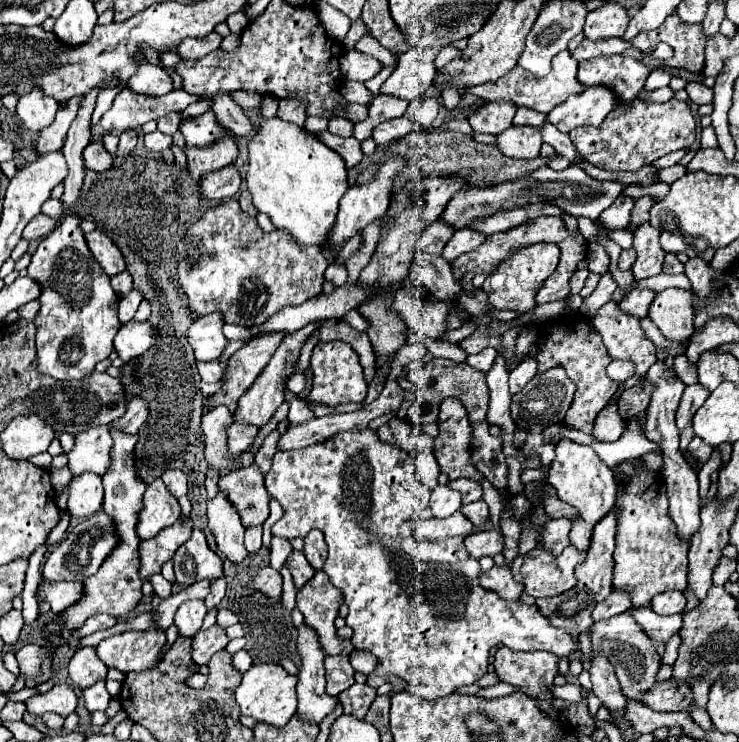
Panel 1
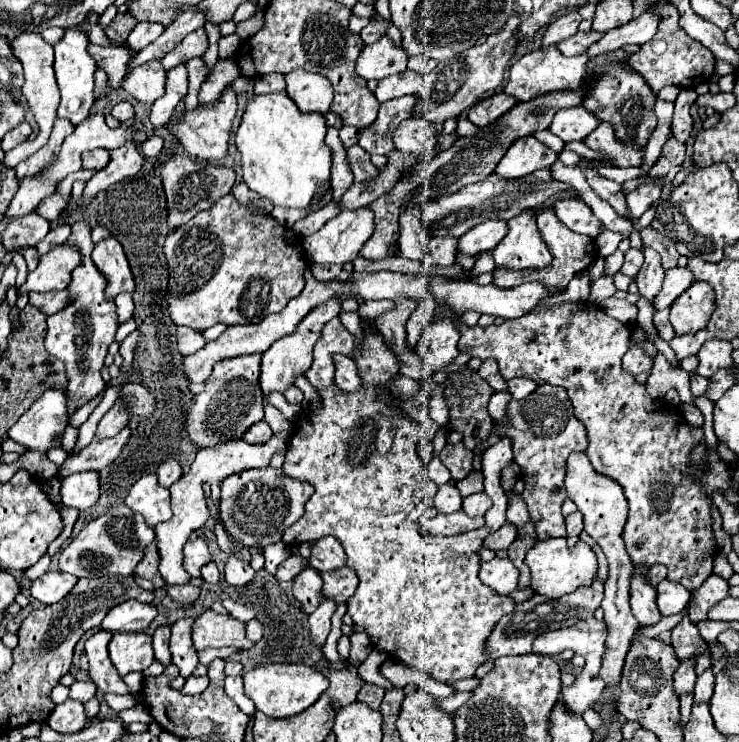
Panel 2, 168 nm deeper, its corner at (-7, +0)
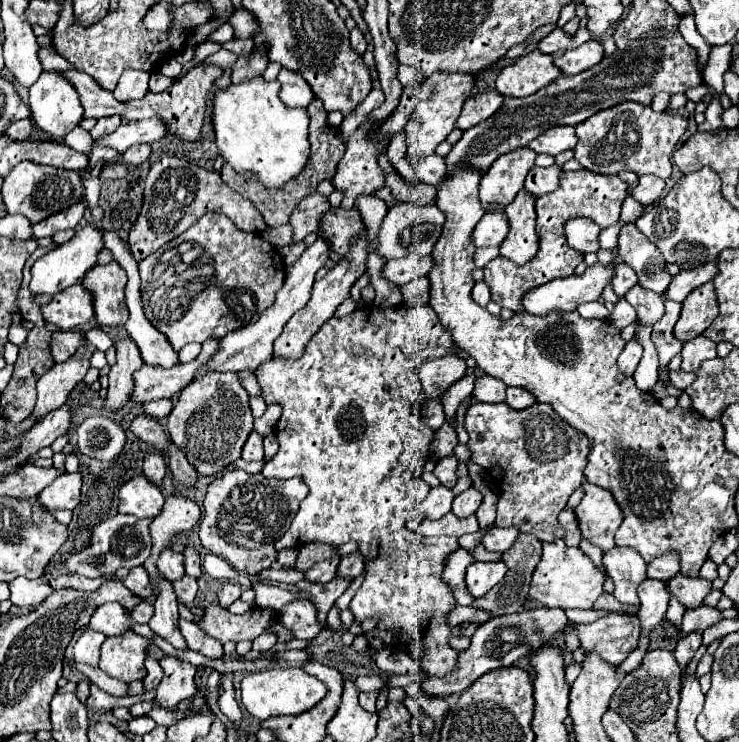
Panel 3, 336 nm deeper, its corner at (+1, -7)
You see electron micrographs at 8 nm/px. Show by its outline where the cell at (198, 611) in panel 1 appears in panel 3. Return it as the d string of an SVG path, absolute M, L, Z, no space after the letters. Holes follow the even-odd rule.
M163 655L159 665L165 671L165 677L161 679L157 687L157 701L165 709L175 709L175 705L183 699L193 697L195 693L195 667L187 661L181 661L175 655Z

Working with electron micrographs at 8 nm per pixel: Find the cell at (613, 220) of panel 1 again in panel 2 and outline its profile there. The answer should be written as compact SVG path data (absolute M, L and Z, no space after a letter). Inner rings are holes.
M643 182L639 184L631 194L627 194L627 206L631 210L633 218L639 218L653 202L657 202L661 196L661 186L655 182Z

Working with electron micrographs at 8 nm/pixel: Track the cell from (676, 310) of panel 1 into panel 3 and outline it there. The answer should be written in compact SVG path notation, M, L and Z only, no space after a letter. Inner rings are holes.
M709 281L703 287L693 289L687 299L683 301L683 309L679 315L679 321L675 323L673 335L685 343L695 337L699 337L711 321L717 317L719 307L717 307L717 297L713 291L713 283Z

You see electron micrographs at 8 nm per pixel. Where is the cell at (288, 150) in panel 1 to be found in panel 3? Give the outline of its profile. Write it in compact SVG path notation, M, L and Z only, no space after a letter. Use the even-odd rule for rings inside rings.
M255 77L247 83L219 89L213 103L213 125L221 157L237 173L253 173L267 189L283 189L299 177L311 159L307 111L289 109L277 93L279 81L267 83Z

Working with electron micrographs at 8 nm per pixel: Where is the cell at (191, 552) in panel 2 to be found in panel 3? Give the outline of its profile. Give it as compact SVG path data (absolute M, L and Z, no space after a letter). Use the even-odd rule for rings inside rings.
M173 549L163 551L161 557L159 557L159 561L157 561L157 569L169 581L181 579L185 575L185 569L183 569L183 553L175 553Z

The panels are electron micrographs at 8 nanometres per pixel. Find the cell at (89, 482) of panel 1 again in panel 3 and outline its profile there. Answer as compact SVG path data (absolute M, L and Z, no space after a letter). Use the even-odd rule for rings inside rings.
M63 473L39 493L39 501L49 509L73 511L79 505L81 473Z

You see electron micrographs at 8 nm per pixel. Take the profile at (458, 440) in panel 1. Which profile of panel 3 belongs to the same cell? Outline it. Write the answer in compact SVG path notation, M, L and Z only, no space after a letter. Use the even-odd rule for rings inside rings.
M449 455L449 457L443 457L443 459L439 459L437 461L437 465L435 465L435 469L433 469L433 475L441 481L441 485L445 485L445 487L455 487L455 483L457 483L457 477L455 477L455 471L457 471L457 459L455 459L455 455Z

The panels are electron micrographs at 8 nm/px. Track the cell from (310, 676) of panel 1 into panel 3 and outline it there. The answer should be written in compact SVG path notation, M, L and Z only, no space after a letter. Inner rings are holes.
M335 579L335 581L329 581L325 585L315 585L315 583L309 583L309 581L299 581L297 587L311 595L311 601L313 601L313 605L317 609L317 621L319 621L321 627L325 627L325 619L327 619L329 609L333 607L335 599L339 595L343 595L343 591L349 587L349 583L343 581L343 579Z

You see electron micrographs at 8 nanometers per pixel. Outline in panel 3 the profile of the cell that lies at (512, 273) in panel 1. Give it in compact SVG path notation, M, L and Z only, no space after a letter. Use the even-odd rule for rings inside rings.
M525 189L517 193L515 201L505 207L509 219L509 235L499 247L499 253L515 265L531 261L539 249L539 237L535 233L535 197Z

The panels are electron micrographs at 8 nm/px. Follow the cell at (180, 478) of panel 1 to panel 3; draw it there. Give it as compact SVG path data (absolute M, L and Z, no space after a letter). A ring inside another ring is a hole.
M157 453L147 455L145 461L143 461L143 475L151 483L161 485L163 479L165 479L165 475L167 475L167 463L165 463L165 459L161 455L157 455Z

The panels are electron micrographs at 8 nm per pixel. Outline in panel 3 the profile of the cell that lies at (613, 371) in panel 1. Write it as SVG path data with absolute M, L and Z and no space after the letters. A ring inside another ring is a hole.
M627 341L625 349L621 351L621 355L617 359L619 371L623 375L633 375L633 371L637 369L637 365L641 361L641 353L643 353L643 347L637 341Z

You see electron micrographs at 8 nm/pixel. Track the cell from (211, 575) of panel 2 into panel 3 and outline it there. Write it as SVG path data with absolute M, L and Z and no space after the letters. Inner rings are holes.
M193 547L185 549L185 571L195 579L201 577L201 557Z

